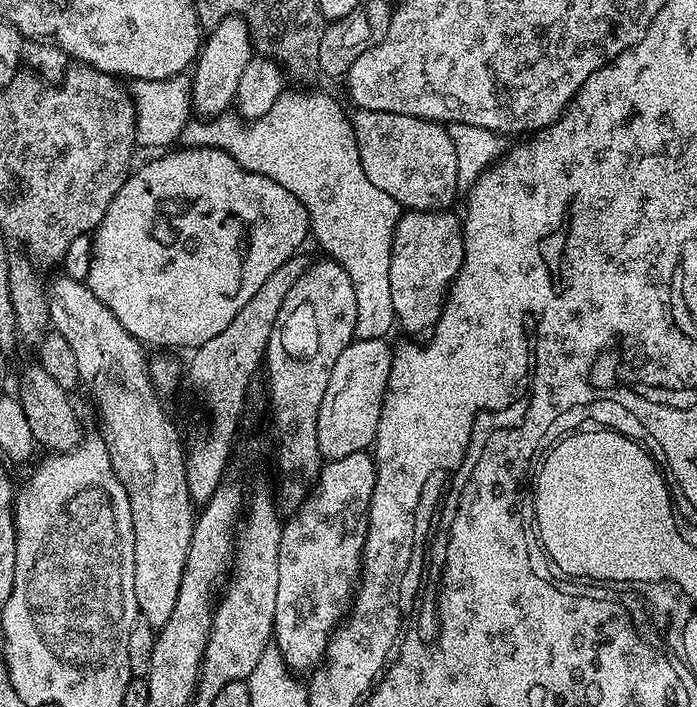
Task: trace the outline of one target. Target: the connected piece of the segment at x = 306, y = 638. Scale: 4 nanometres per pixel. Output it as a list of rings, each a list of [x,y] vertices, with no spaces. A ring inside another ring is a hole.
[[[367,451],[346,454],[346,458],[327,461],[321,467],[319,477],[314,485],[314,491],[299,505],[300,508],[292,517],[287,517],[282,538],[280,539],[280,549],[278,550],[278,602],[274,602],[274,647],[280,651],[282,658],[288,663],[288,667],[293,673],[305,674],[311,673],[320,667],[324,652],[328,649],[328,637],[336,631],[336,625],[344,619],[349,611],[352,598],[356,590],[357,583],[360,579],[360,559],[364,553],[364,543],[368,533],[368,511],[370,502],[374,494],[374,482],[376,481],[376,461]]]

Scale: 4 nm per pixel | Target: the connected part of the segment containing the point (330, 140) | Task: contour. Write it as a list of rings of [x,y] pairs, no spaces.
[[[285,91],[267,114],[251,122],[245,122],[236,114],[205,120],[196,118],[182,130],[180,140],[194,148],[222,148],[244,168],[278,182],[278,186],[286,186],[286,190],[306,206],[314,240],[316,236],[317,242],[328,251],[325,253],[343,266],[346,274],[350,274],[350,282],[354,282],[354,298],[358,298],[355,339],[383,340],[389,335],[387,332],[396,324],[394,302],[390,298],[392,235],[402,208],[390,194],[366,178],[356,145],[356,129],[349,113],[340,109],[339,102],[330,93]]]

